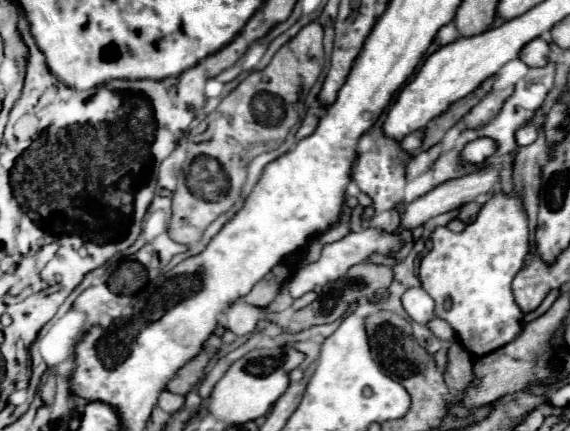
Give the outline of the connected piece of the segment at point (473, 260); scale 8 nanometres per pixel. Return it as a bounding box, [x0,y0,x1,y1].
[420,192,528,356]

